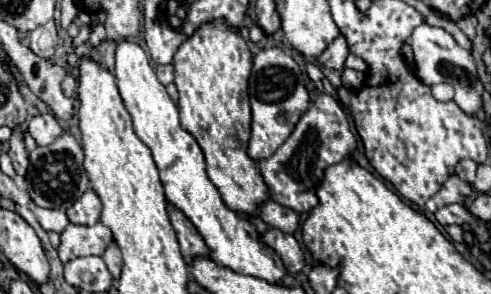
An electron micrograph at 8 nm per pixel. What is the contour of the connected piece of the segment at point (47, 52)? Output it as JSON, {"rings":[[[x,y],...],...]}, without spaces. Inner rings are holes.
{"rings":[[[55,20],[43,24],[43,26],[37,26],[33,32],[31,32],[31,44],[29,48],[35,50],[35,54],[43,56],[43,58],[51,58],[53,52],[55,52],[55,46],[57,46],[57,26],[55,26]]]}

